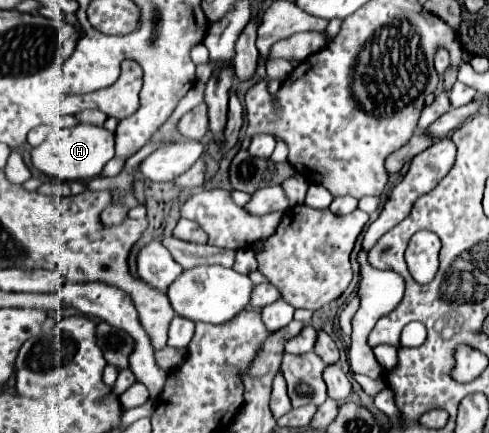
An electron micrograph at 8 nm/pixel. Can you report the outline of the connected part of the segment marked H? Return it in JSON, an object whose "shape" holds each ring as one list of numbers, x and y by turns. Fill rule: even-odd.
{"shape":[[79,123,69,129,49,133,49,137,31,151,31,161,41,173,59,177,63,181,89,181,101,173,105,163,115,157,115,133,105,127]]}

